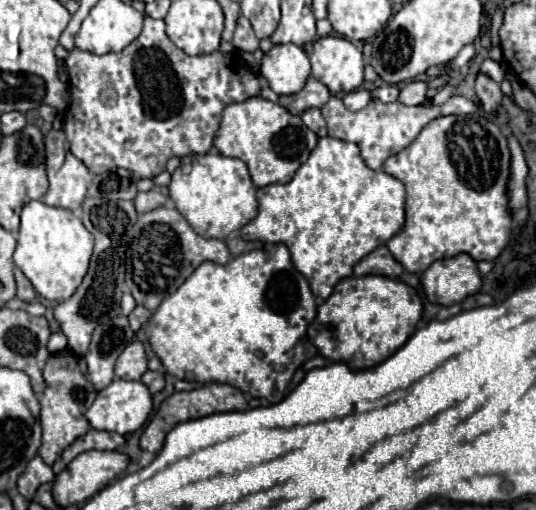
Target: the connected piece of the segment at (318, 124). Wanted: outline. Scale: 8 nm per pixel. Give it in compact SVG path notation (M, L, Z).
M306 109L302 113L302 121L306 123L308 129L312 129L318 137L326 137L326 123L320 113L320 109Z

